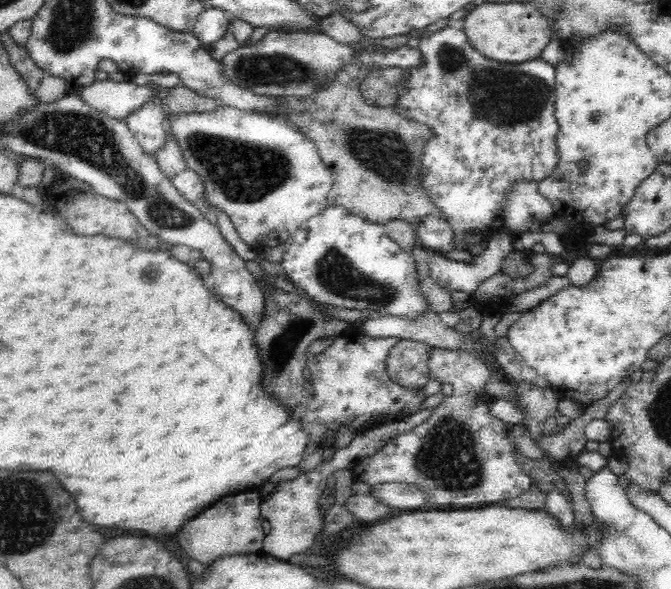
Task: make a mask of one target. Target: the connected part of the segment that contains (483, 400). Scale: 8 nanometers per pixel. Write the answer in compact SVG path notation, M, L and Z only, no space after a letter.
M431 347L428 350L429 381L438 381L440 385L451 384L452 394L443 396L432 408L432 412L420 425L390 437L373 455L358 458L350 467L354 481L365 482L370 486L388 483L417 484L421 491L428 494L430 504L452 506L452 510L480 508L496 502L504 502L519 497L531 487L531 476L524 474L516 462L518 449L508 438L507 423L490 414L492 397L486 392L486 384L495 377L474 350L441 349Z

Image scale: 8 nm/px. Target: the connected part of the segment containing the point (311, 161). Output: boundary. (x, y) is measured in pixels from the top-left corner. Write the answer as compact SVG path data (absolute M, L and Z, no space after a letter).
M220 106L218 110L214 110L214 112L204 113L188 112L178 114L168 109L166 123L168 127L167 134L172 136L182 149L185 161L187 162L187 169L196 172L196 174L200 176L200 180L204 185L204 203L206 203L208 207L222 209L224 214L228 216L228 219L232 221L234 229L236 229L236 232L238 232L240 238L244 240L244 243L247 246L250 246L251 248L272 248L281 243L286 243L290 239L290 235L293 232L296 232L296 228L298 228L304 220L319 215L320 212L328 206L328 192L333 185L332 174L330 170L326 168L326 164L324 164L323 160L319 157L319 152L314 142L301 133L286 117L262 112L244 112L240 109L224 108L223 106Z

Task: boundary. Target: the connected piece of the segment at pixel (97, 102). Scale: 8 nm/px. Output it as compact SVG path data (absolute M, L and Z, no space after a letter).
M110 78L97 80L87 87L76 90L76 93L81 95L89 107L115 120L126 119L131 113L139 111L145 103L158 102L158 92L146 86L138 86L128 79L122 82L113 81Z

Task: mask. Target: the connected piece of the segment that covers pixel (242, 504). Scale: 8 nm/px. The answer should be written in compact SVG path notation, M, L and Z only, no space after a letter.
M242 492L236 496L226 496L220 502L216 502L212 508L202 512L198 518L190 520L182 532L178 532L180 546L186 550L190 558L211 565L220 557L232 556L241 553L258 553L262 548L263 518L260 516L260 494L258 492Z

